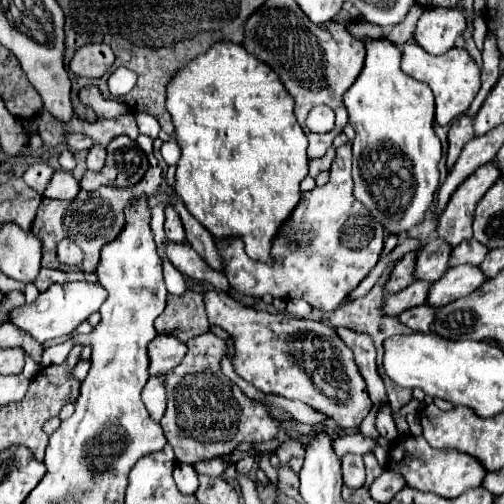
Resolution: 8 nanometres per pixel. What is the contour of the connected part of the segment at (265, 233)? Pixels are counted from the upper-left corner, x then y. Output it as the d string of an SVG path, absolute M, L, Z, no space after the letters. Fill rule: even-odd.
M216 42L216 46L210 46L210 50L206 50L206 54L200 54L198 58L192 58L186 66L182 66L182 70L178 70L178 74L174 74L174 78L166 84L166 110L172 116L172 122L174 122L174 128L176 128L174 136L176 136L176 142L180 144L180 152L182 152L182 156L178 160L178 166L176 166L176 194L184 200L190 214L210 234L214 234L218 238L240 236L246 244L246 254L252 260L270 262L270 246L272 246L274 234L278 232L278 226L290 216L294 206L298 204L298 200L300 200L300 182L308 174L308 156L306 156L308 140L306 140L298 120L294 118L294 100L290 98L290 94L282 86L282 80L264 62L258 62L252 54L248 54L244 46L234 44L234 42Z

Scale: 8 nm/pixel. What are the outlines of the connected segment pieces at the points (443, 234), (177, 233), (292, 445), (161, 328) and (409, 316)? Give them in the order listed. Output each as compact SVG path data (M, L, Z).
M496 164L480 166L450 198L446 210L438 218L436 234L450 246L458 246L462 240L472 238L472 218L474 208L486 190L498 180Z
M168 204L166 206L166 222L164 222L164 232L170 242L184 242L184 226L180 222L180 216L176 210Z
M286 440L280 444L280 448L276 450L276 456L280 458L280 464L286 466L290 462L290 458L294 456L304 456L304 446L298 440Z
M188 290L184 296L168 296L164 314L156 320L158 334L174 334L182 342L210 330L210 322L204 308L204 296L196 290Z
M414 306L414 308L408 308L408 310L404 310L400 316L398 316L398 320L404 324L404 326L408 326L410 330L414 330L414 332L424 332L424 334L428 334L430 332L430 324L432 324L432 320L434 320L434 314L436 314L436 310L434 308L430 308L430 306Z

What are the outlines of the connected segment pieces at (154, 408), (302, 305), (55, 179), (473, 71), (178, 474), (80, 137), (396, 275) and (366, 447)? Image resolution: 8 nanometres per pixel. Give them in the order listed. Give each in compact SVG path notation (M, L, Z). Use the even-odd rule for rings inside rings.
M152 376L144 390L142 390L142 400L146 404L146 410L154 422L162 420L162 414L166 410L166 388L164 388L164 376Z
M296 298L296 300L288 300L288 308L286 308L286 312L288 312L290 316L296 316L296 318L310 318L312 308L310 308L308 302Z
M56 170L42 194L54 200L72 200L78 194L78 190L80 190L80 184L70 172Z
M408 42L408 44L404 44L402 52L404 52L402 70L408 76L412 76L414 80L426 82L430 86L434 98L436 98L436 124L446 126L470 108L482 82L480 82L478 64L470 58L470 54L464 48L452 48L442 56L432 56L426 50L422 50L418 44Z
M176 464L174 480L182 494L196 494L198 490L198 474L190 464Z
M66 134L66 144L70 146L70 152L82 152L82 150L90 150L90 146L94 144L94 140L92 138L88 138L88 136L84 136L84 134Z
M408 252L398 260L394 270L390 272L390 278L386 280L386 294L400 292L414 282L414 260L416 260L414 252Z
M350 432L350 434L342 434L338 438L334 438L332 442L334 452L338 454L338 458L342 458L344 454L366 454L372 452L376 448L376 440L366 438L358 432Z

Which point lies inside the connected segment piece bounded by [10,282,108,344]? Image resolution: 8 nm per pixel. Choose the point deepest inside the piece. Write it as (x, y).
(62, 308)

